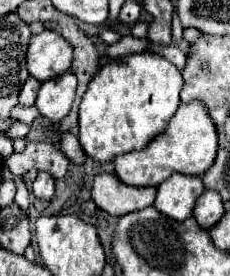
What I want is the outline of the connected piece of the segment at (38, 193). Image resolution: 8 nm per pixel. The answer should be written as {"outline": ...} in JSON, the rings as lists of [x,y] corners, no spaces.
{"outline":[[[39,171],[37,179],[33,181],[33,195],[41,199],[51,199],[55,193],[55,179],[47,171]]]}

